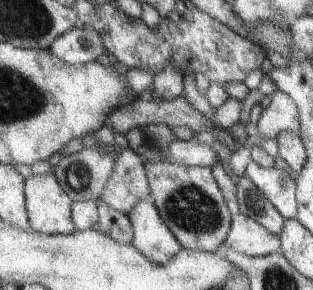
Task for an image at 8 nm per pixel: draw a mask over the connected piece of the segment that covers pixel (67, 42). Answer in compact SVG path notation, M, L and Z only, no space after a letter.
M74 27L66 31L52 43L48 51L66 65L96 62L100 55L106 54L100 33L90 27Z

